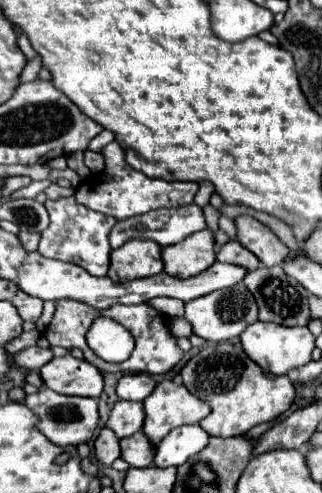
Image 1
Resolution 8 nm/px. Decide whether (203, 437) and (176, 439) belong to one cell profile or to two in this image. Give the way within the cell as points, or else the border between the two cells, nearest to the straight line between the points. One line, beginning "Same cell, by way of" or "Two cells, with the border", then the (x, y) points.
Same cell, by way of (189, 441)

